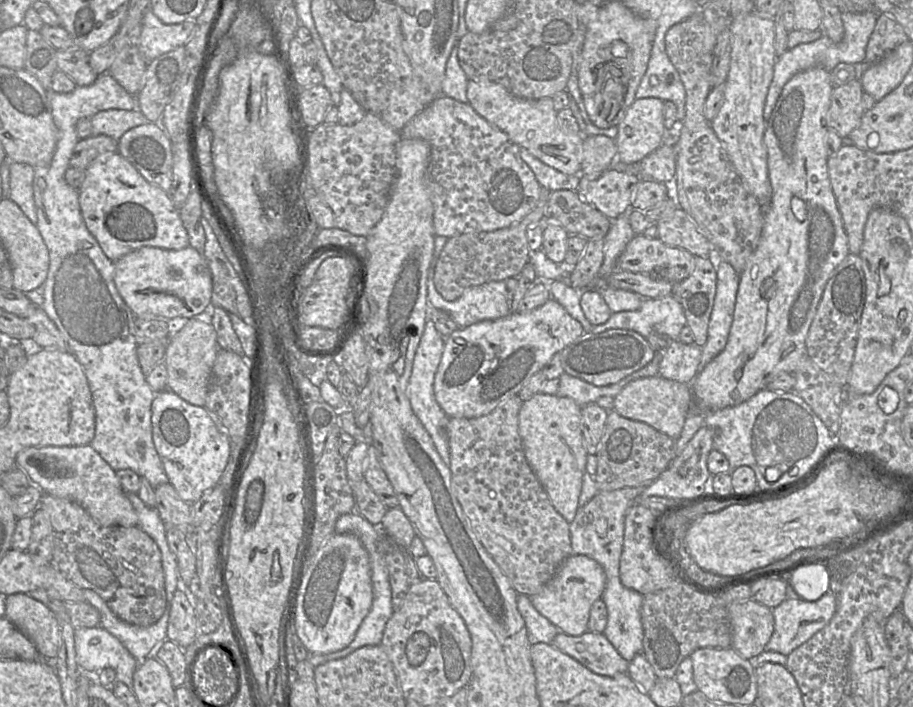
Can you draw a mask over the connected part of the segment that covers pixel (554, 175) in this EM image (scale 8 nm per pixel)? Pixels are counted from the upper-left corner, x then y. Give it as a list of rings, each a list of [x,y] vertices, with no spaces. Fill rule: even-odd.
[[[520,148],[520,156],[531,168],[535,177],[544,190],[573,190],[577,191],[580,175],[568,175],[543,163],[533,156],[526,148]]]

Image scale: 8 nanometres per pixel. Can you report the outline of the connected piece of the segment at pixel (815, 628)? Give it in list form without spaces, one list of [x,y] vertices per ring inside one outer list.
[[[790,587],[789,597],[772,609],[774,631],[765,646],[765,650],[788,656],[794,649],[823,629],[833,617],[836,608],[837,594],[830,590],[816,601],[806,601],[801,599]]]

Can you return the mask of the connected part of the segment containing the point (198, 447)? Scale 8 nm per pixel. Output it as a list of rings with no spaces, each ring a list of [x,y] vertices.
[[[170,390],[155,393],[151,405],[152,437],[165,472],[178,495],[187,503],[198,501],[203,493],[219,484],[230,457],[230,441],[220,418],[205,407],[192,405]]]

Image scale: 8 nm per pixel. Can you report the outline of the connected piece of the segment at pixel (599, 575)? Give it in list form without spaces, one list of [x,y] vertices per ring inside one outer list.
[[[569,555],[551,580],[530,599],[534,608],[559,632],[580,636],[588,631],[591,607],[596,600],[601,599],[605,584],[606,576],[598,562],[585,555]]]

